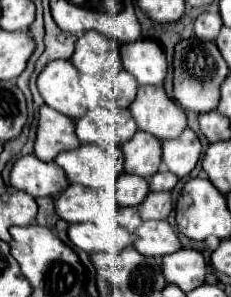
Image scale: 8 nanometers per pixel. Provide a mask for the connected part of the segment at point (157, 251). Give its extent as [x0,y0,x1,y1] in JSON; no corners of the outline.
[133,221,181,257]

